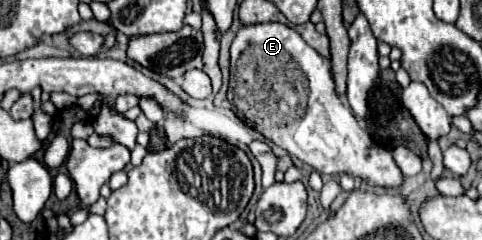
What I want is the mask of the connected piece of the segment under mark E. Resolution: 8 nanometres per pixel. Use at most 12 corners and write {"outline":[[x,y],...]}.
{"outline":[[282,22],[244,24],[228,100],[320,174],[400,188],[392,152]]}

